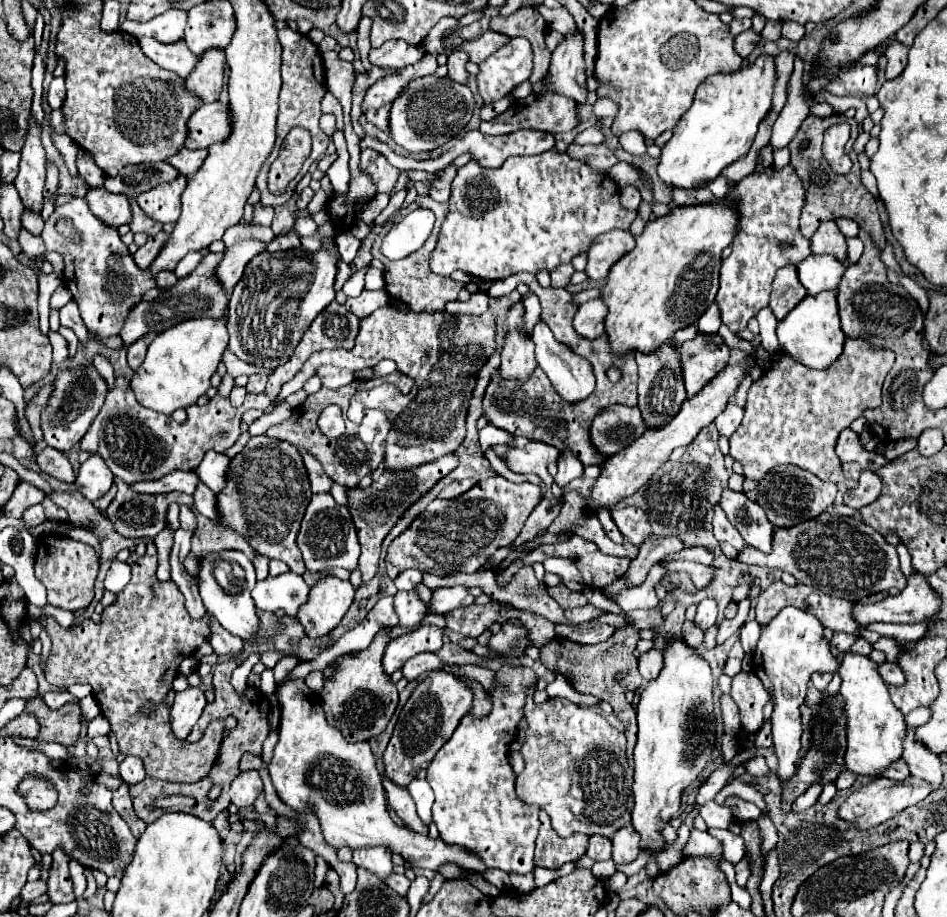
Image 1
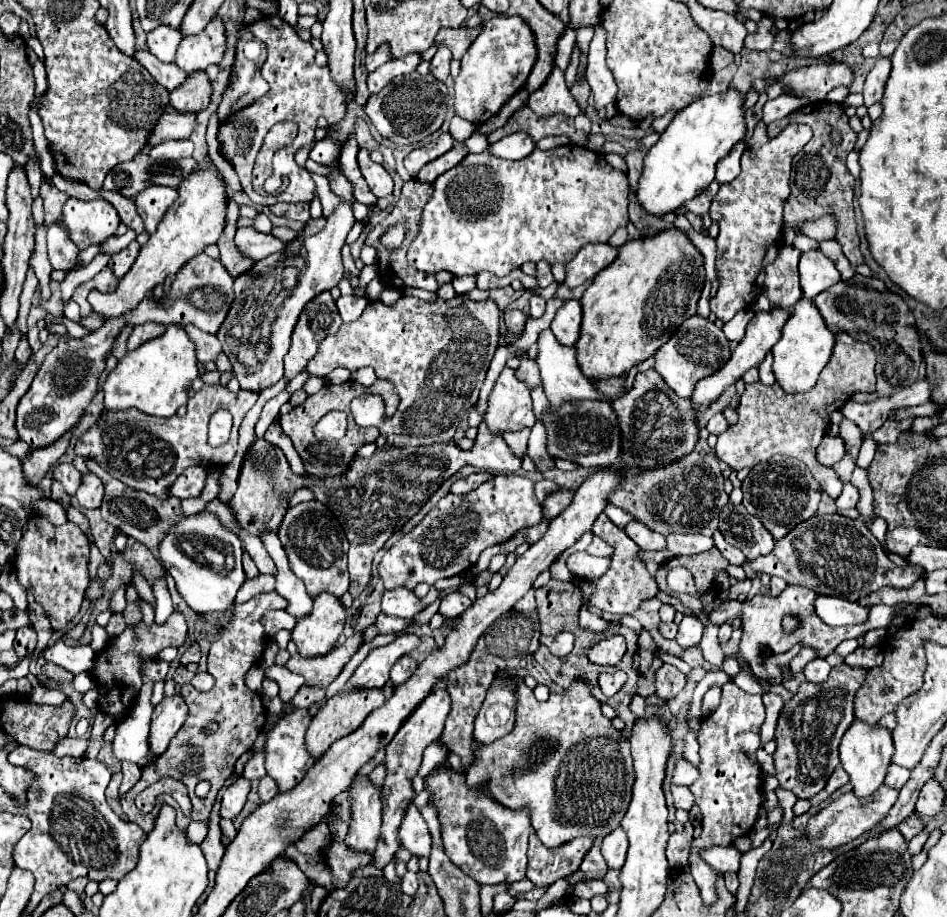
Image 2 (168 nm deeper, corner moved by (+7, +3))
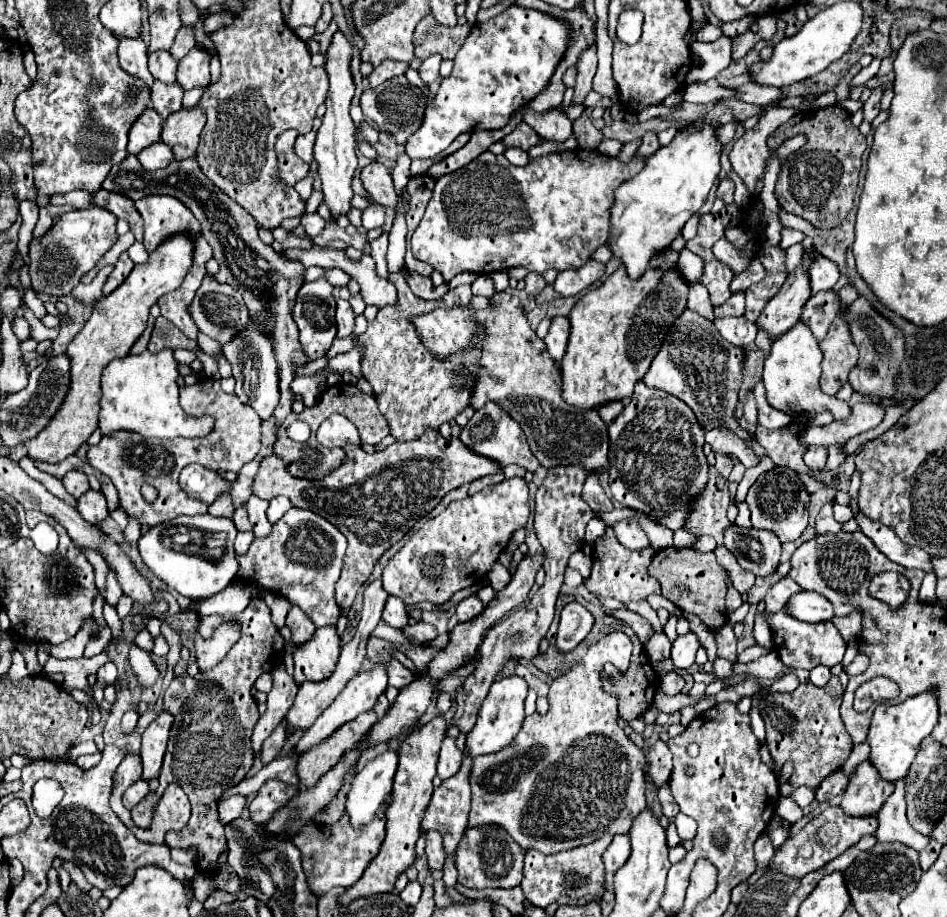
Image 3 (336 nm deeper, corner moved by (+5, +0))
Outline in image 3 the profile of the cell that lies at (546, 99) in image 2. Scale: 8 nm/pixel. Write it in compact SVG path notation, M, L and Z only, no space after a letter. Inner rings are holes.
M561 109L537 113L537 111L525 111L523 121L545 141L563 143L571 137L571 121Z

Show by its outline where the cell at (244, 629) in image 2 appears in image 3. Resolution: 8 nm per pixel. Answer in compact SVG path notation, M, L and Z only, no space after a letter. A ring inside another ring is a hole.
M253 599L247 609L237 615L203 617L199 625L201 637L209 639L213 629L225 619L241 623L241 639L213 669L201 671L195 677L183 673L167 687L163 695L163 709L173 715L173 731L169 733L165 761L159 775L159 789L157 793L149 793L143 803L131 809L135 825L149 829L155 807L163 797L167 783L177 783L189 797L191 819L181 831L167 831L165 845L195 849L197 869L205 873L217 871L219 855L227 847L223 825L217 819L217 801L227 789L241 783L253 765L253 749L249 739L259 719L259 711L255 699L251 697L251 687L259 675L273 671L277 661L283 661L285 655L285 639L271 623L271 611L263 599Z

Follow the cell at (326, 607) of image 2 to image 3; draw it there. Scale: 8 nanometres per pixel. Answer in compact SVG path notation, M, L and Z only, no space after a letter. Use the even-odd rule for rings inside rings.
M321 627L315 631L313 639L299 645L293 651L295 685L303 685L305 681L325 681L333 675L337 659L339 659L339 635L335 627Z

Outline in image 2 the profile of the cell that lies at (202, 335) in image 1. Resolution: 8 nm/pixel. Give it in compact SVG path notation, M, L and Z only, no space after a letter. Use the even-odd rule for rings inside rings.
M167 326L165 334L141 344L137 350L127 352L117 368L107 376L105 390L105 410L137 408L151 416L171 418L177 408L187 404L187 392L191 382L199 376L199 360L195 354L195 344L185 334L183 326Z

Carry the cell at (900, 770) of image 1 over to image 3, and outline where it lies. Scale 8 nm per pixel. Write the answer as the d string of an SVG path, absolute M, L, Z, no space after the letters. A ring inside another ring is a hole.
M903 781L895 783L895 793L881 807L877 821L879 821L879 829L875 833L877 843L895 841L895 843L903 843L915 851L925 849L929 843L929 837L915 831L905 817L905 783Z

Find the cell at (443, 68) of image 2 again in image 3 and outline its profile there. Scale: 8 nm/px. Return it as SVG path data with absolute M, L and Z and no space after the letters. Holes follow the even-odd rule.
M431 55L429 59L425 59L421 63L421 67L417 69L421 81L427 83L427 85L431 85L433 81L437 81L439 79L439 65L441 65L441 57L439 55Z

